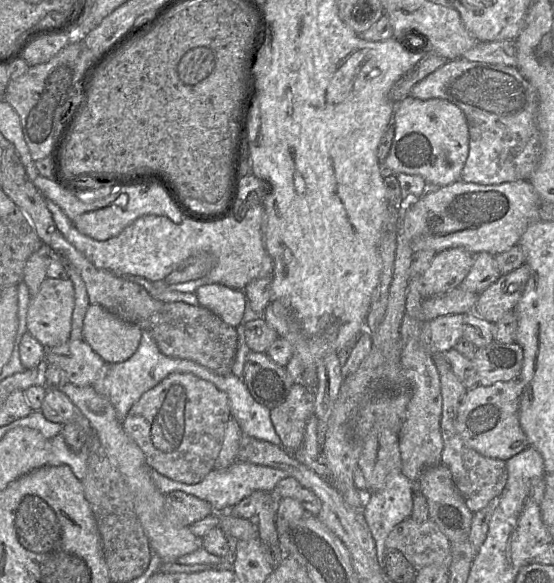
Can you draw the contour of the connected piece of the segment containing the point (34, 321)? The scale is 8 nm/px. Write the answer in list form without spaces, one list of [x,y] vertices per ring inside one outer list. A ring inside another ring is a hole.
[[[46,278],[36,296],[30,299],[27,313],[27,331],[46,349],[60,346],[69,340],[73,310],[74,286],[72,281],[70,279]]]

